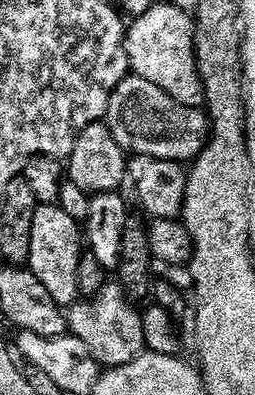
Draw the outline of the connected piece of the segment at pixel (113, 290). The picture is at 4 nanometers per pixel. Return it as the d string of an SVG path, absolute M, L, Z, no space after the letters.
M117 283L115 287L104 284L94 297L82 298L68 308L67 327L75 338L83 341L89 355L99 365L125 364L145 349L141 313L131 308L122 284Z

